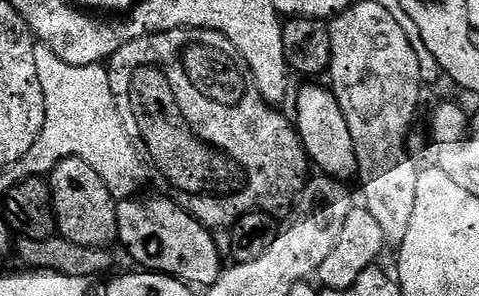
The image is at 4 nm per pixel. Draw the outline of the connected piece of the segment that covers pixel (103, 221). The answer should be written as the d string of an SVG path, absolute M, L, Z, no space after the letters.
M64 158L51 170L48 183L58 223L57 235L61 239L76 242L76 246L93 248L106 248L118 240L118 204L108 186L104 186L104 178L100 178L88 162Z

